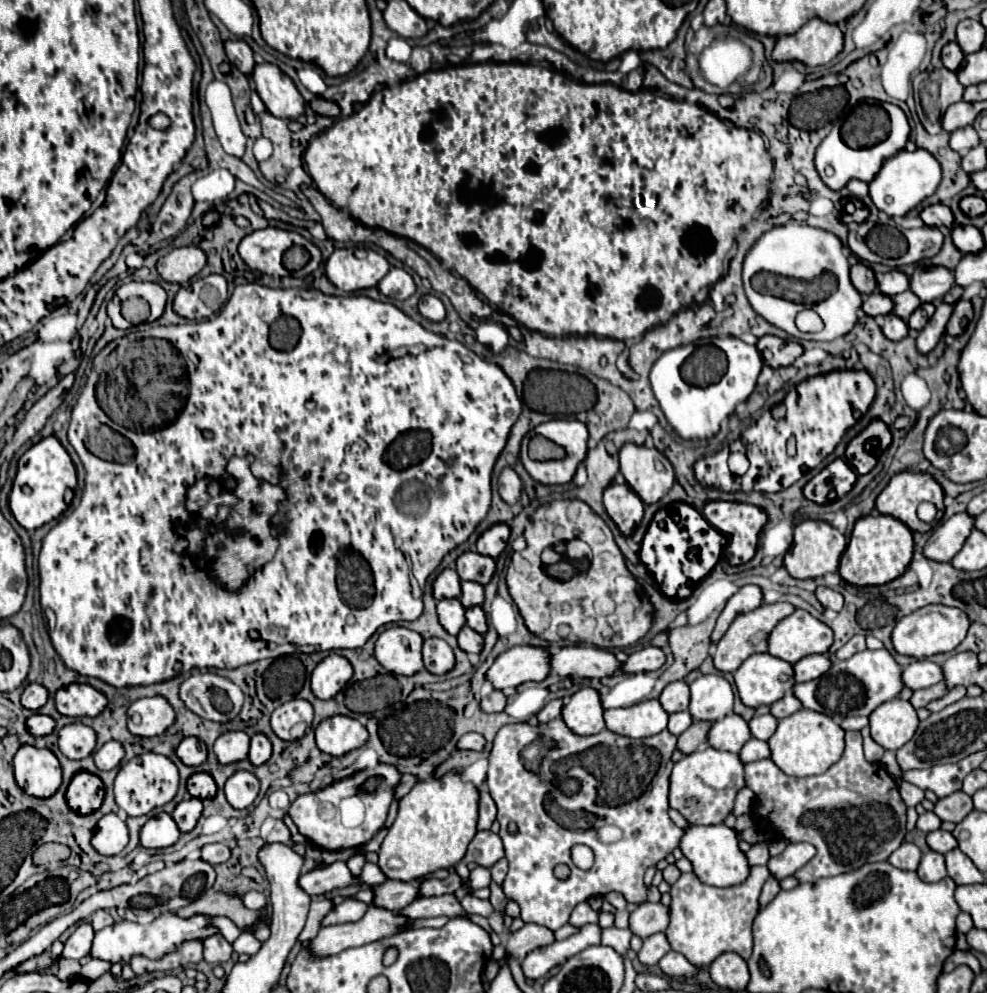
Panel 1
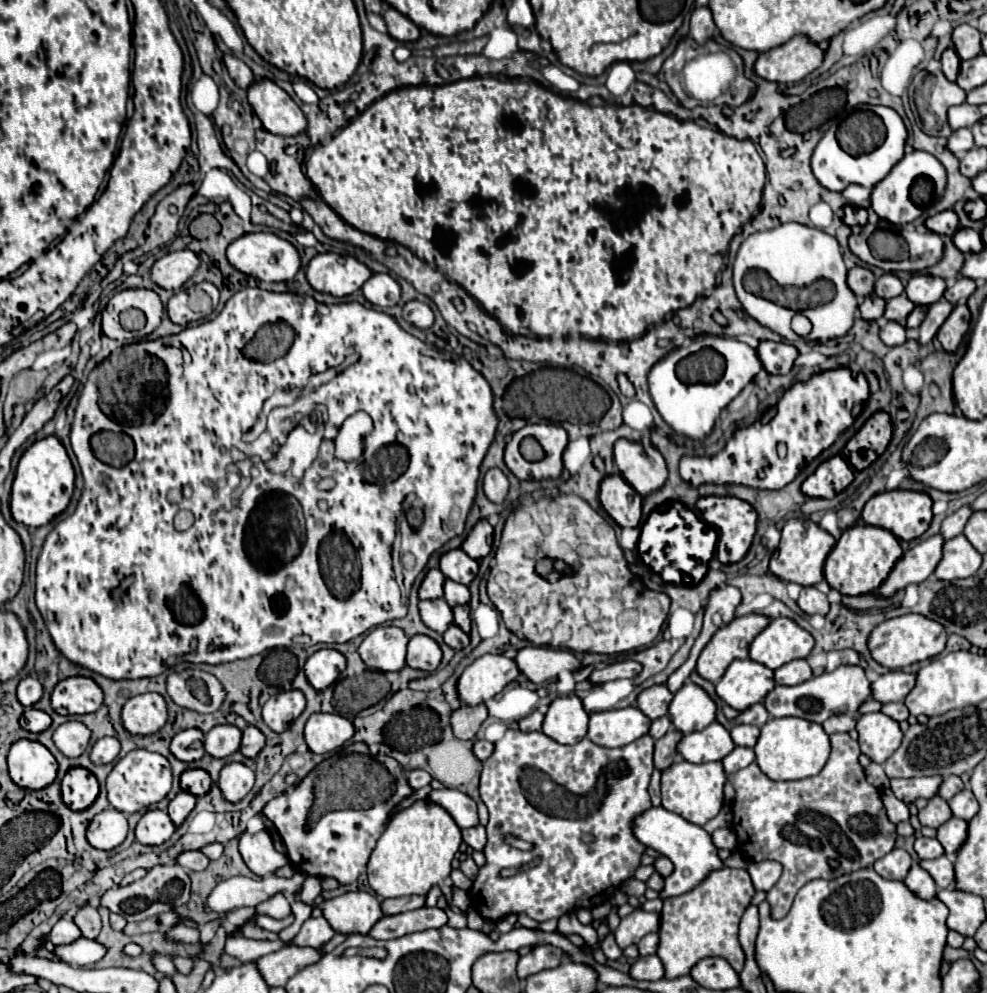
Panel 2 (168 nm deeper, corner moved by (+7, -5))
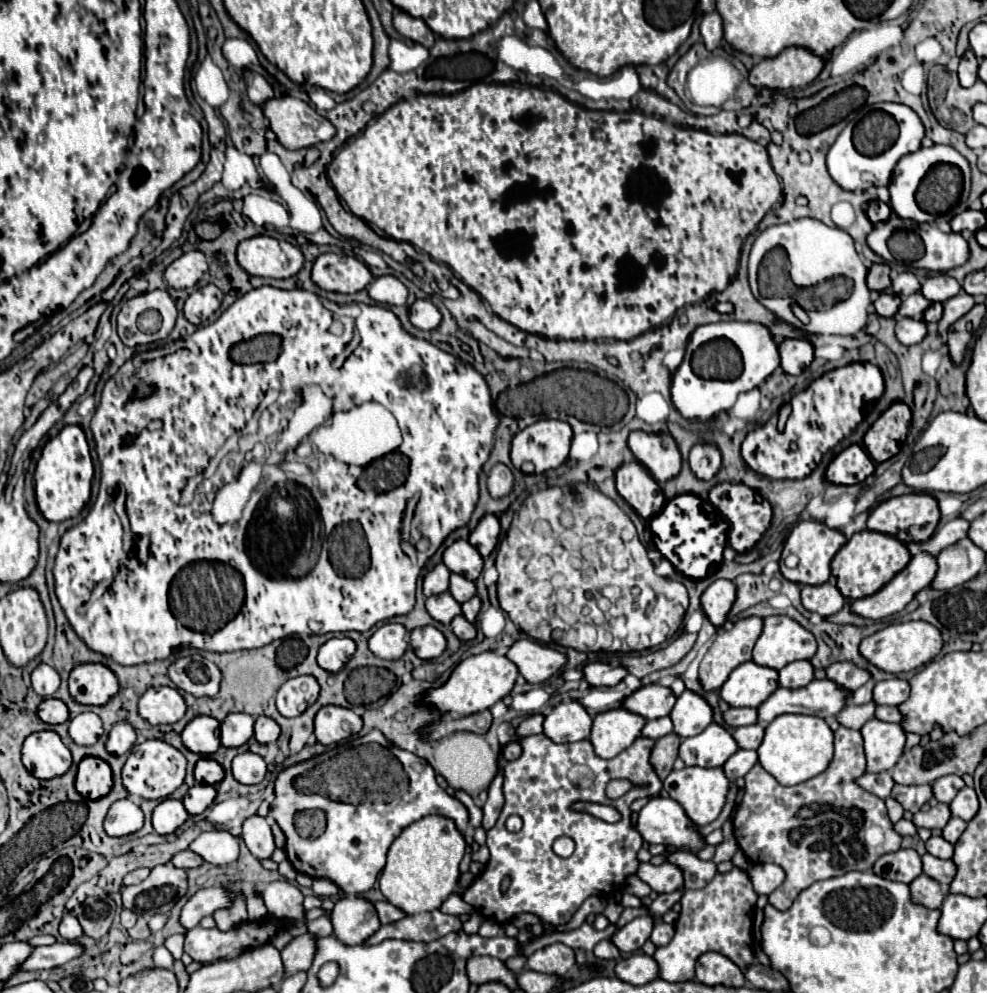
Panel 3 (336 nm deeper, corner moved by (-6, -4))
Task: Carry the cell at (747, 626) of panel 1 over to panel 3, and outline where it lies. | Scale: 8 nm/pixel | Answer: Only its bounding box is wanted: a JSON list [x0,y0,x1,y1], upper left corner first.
[699,617,763,691]

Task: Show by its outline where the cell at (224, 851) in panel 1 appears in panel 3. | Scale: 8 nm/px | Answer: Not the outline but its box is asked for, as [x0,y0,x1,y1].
[171,849,203,869]

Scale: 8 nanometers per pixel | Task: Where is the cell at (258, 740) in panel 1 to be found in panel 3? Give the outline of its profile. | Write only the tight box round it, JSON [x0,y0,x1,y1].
[255,715,281,745]

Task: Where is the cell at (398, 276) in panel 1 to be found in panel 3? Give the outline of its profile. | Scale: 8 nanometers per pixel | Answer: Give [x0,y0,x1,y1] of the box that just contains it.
[367,275,407,307]

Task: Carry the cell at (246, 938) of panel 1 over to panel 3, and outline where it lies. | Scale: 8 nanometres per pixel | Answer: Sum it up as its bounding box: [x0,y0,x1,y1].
[281,933,315,977]

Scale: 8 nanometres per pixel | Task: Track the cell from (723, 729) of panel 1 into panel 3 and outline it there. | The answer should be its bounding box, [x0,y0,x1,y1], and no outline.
[679,723,737,767]

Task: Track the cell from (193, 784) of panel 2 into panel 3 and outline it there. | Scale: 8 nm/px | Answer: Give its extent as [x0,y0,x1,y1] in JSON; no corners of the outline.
[195,757,223,785]

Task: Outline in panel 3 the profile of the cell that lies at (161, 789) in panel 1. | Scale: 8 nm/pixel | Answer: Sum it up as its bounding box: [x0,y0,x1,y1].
[123,739,185,799]

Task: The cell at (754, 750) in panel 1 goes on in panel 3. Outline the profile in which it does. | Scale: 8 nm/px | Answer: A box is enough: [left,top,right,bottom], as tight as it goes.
[723,749,757,779]

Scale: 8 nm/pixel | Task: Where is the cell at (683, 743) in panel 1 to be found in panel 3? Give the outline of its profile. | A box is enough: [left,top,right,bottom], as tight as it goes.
[649,733,681,781]

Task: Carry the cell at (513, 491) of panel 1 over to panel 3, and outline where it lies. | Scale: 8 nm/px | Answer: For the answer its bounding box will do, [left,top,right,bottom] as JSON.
[487,463,513,497]

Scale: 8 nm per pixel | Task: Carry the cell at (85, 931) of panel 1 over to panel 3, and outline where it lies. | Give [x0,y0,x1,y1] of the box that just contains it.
[59,913,83,941]

